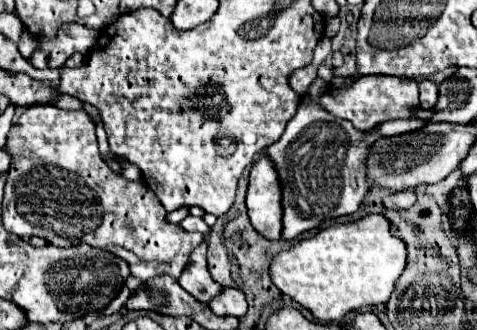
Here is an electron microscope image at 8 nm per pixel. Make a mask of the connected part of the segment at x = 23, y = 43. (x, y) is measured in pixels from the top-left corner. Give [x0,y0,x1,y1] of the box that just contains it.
[17,27,38,59]

